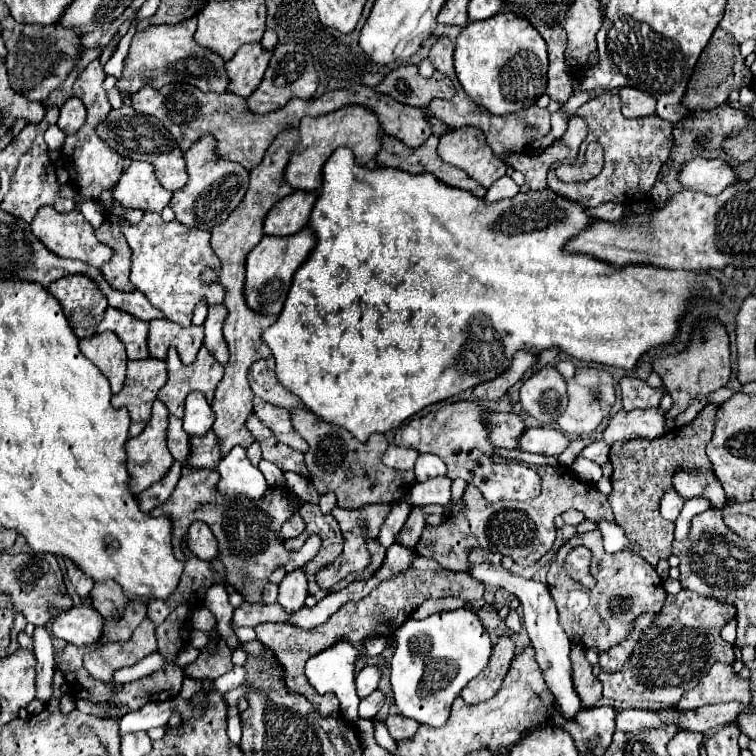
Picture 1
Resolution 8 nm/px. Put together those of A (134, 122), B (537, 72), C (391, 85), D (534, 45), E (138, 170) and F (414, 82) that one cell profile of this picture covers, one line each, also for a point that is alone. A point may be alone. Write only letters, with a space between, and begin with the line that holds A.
A
B D
C F
E

